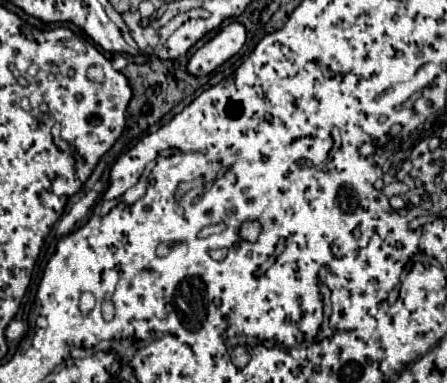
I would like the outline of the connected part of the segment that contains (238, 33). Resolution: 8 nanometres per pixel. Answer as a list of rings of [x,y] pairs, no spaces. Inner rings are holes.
[[[239,22],[225,26],[207,44],[203,44],[187,62],[191,76],[205,76],[235,56],[245,44],[245,28]]]

